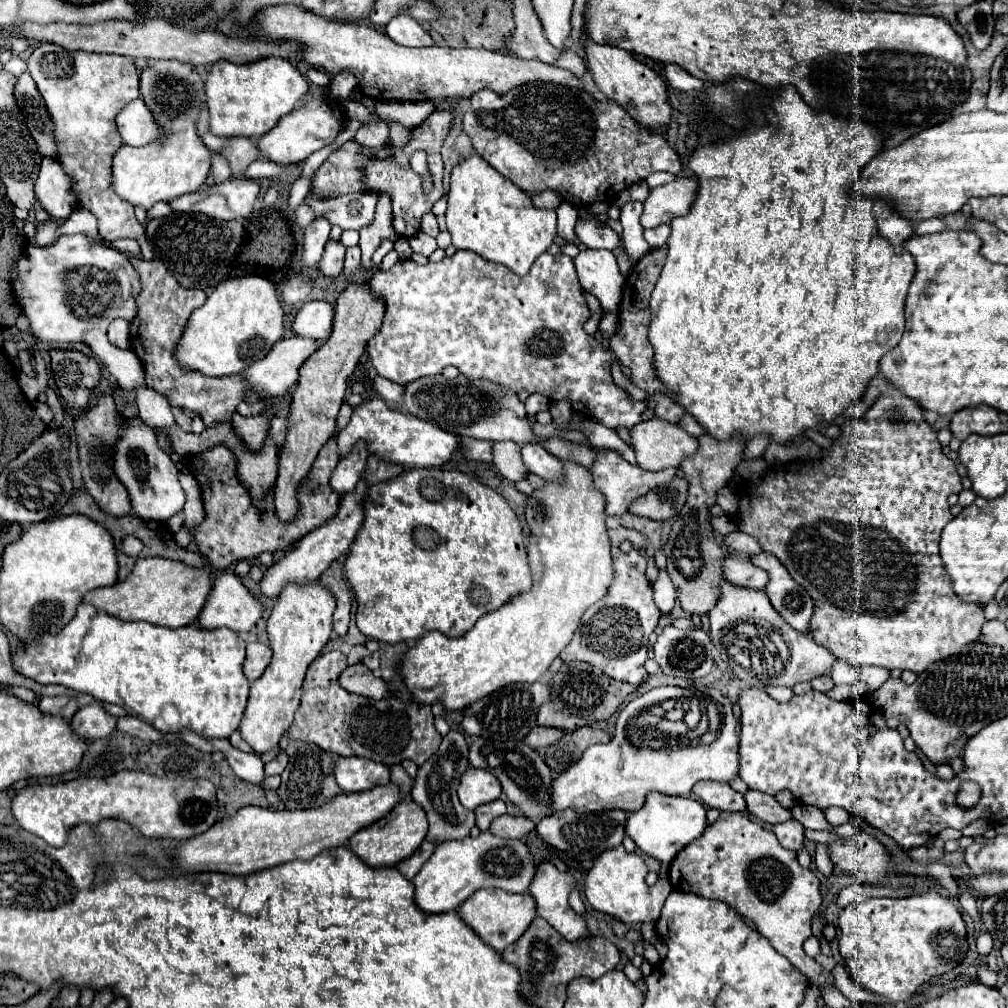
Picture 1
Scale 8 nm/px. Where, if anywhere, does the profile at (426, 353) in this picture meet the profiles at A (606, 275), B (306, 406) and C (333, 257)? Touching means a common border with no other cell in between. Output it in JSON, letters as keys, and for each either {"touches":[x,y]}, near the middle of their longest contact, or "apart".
{"A":{"touches":[577,275]},"B":{"touches":[383,315]},"C":"apart"}

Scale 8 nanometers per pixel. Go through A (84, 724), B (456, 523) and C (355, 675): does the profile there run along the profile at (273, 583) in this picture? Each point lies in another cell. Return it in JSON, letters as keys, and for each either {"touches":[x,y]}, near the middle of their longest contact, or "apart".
{"A":"apart","B":{"touches":[361,523]},"C":"apart"}

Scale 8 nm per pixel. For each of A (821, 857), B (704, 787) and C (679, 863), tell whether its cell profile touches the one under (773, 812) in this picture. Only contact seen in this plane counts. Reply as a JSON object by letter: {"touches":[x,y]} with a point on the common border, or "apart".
{"A":"apart","B":{"touches":[745,802]},"C":{"touches":[754,816]}}

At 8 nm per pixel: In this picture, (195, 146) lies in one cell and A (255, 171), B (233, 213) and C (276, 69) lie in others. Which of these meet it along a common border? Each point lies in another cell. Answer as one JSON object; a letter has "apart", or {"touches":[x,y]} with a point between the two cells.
{"A":"apart","B":{"touches":[187,193]},"C":{"touches":[204,89]}}

